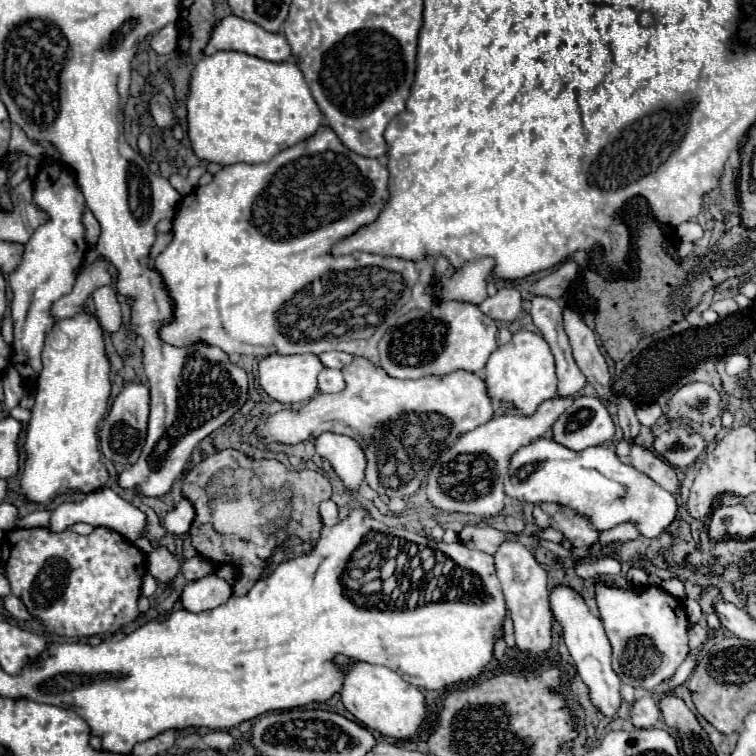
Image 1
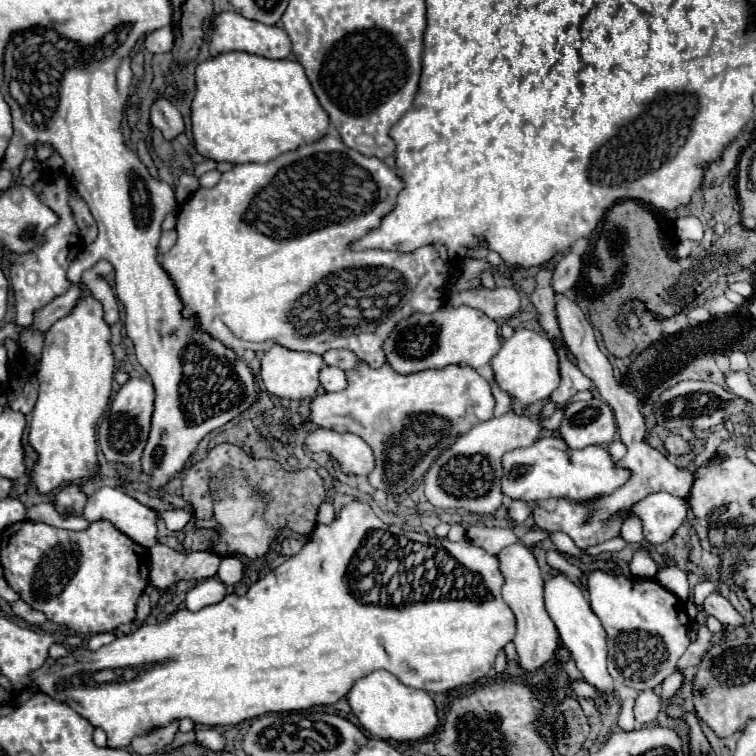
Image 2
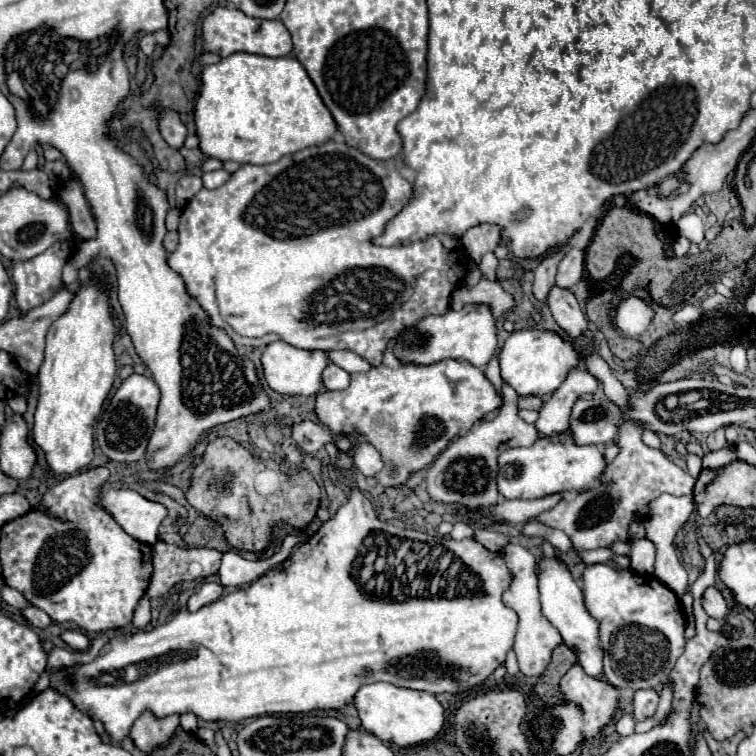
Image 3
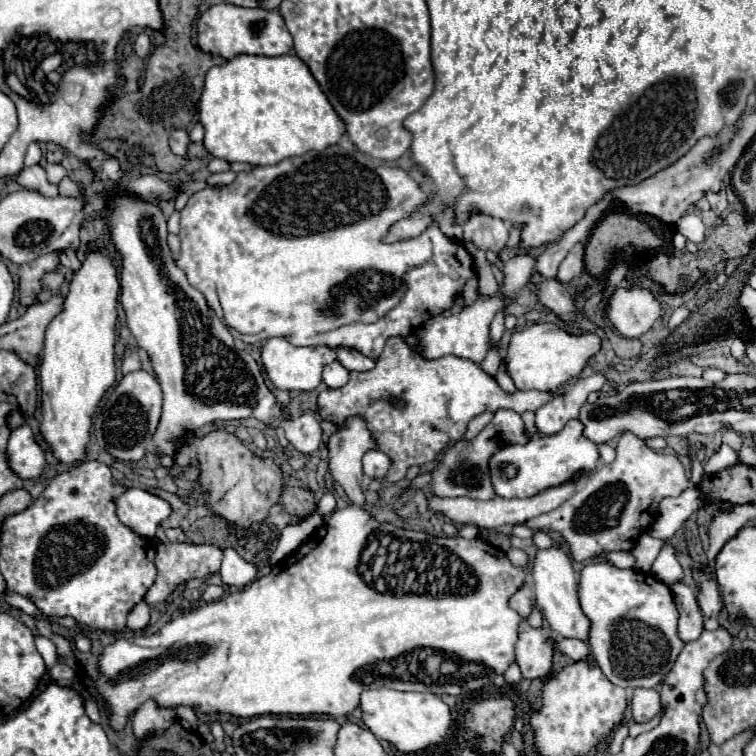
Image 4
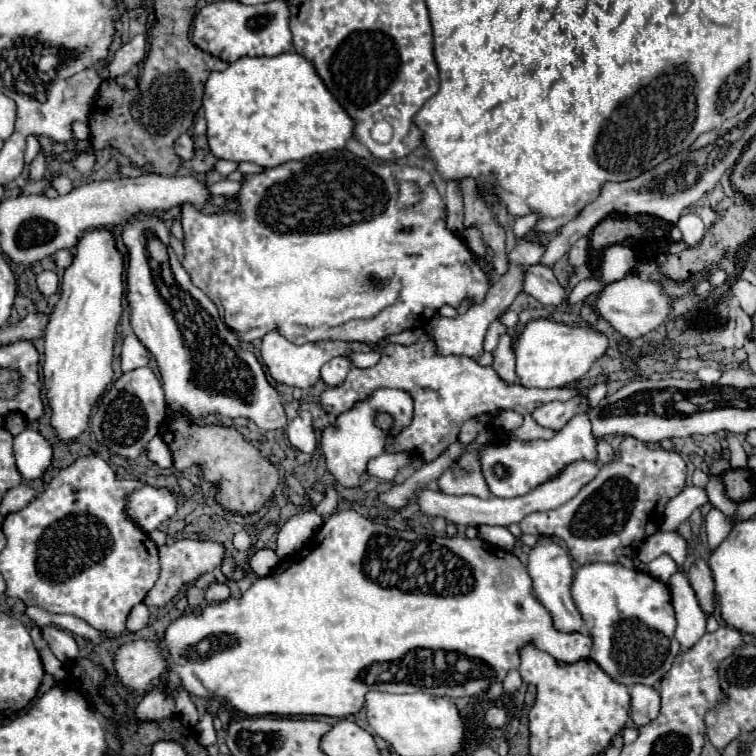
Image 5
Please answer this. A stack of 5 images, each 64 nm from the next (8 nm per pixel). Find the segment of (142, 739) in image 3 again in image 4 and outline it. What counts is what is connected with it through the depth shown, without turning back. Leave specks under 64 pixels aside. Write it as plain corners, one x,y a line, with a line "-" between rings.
154,700
144,702
132,720
132,728
138,740
146,738
154,732
164,732
176,720
176,712
172,708
162,708

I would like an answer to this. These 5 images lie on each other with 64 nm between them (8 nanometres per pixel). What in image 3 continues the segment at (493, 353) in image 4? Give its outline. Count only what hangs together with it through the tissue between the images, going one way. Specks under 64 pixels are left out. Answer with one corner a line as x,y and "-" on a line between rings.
494,357
487,365
487,369
485,372
486,377
490,382
492,382
493,386
500,392
502,395
502,378
500,375
500,367
499,367
499,361
497,357

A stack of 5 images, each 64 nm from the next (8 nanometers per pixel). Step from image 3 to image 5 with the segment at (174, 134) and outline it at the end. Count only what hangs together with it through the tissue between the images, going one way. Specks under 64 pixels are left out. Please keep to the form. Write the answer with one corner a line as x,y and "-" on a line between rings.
190,134
180,136
180,140
176,140
174,148
176,148
176,154
178,154
184,162
188,162
188,160
194,158
194,142
192,142

